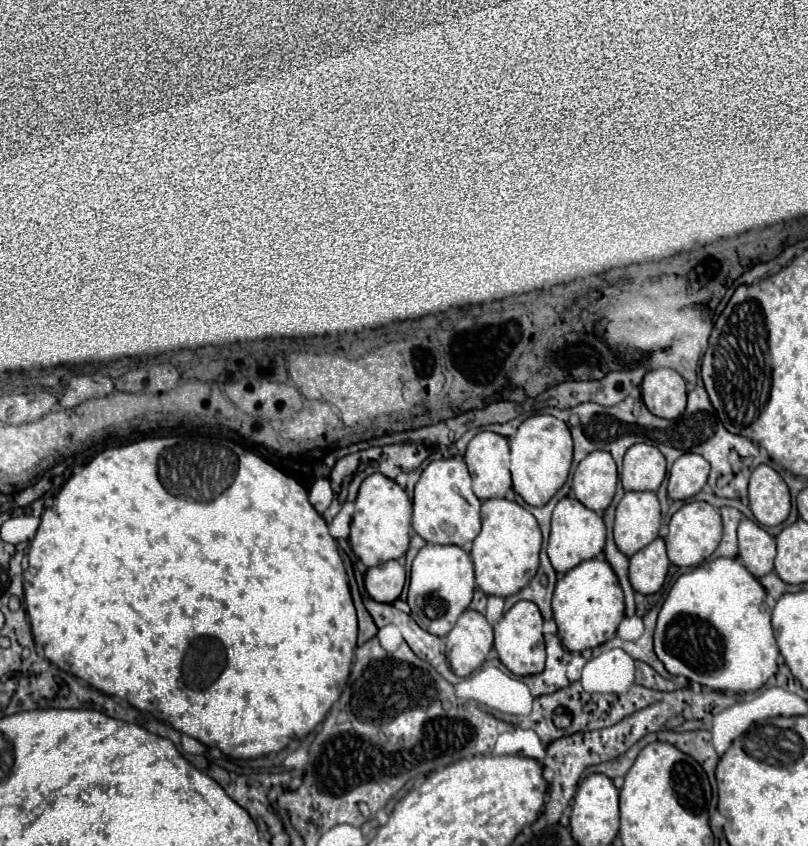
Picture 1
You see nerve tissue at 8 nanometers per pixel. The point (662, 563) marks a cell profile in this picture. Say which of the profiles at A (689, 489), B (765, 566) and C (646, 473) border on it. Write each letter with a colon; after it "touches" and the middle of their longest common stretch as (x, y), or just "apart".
A: apart
B: apart
C: apart

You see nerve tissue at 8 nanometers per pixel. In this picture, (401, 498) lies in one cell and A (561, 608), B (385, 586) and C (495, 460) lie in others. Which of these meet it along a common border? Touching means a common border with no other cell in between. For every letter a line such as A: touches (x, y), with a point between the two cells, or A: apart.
A: apart
B: touches (385, 562)
C: apart

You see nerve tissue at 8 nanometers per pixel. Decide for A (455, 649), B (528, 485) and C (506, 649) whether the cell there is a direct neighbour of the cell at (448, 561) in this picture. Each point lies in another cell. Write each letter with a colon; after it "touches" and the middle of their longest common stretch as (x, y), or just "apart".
A: touches (455, 622)
B: apart
C: apart

